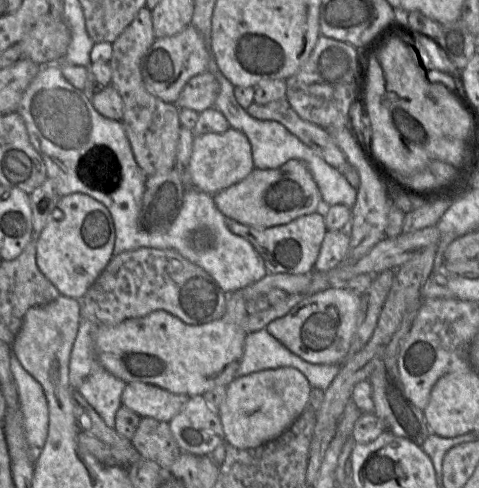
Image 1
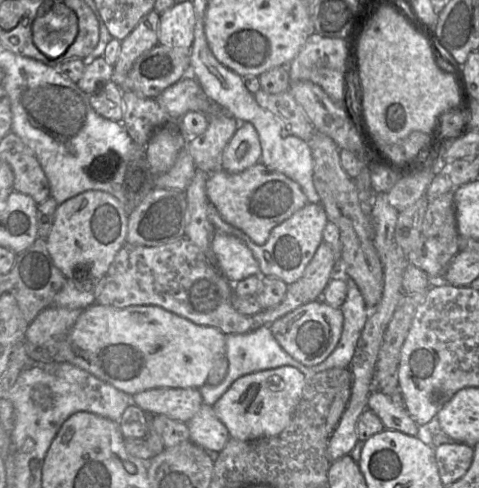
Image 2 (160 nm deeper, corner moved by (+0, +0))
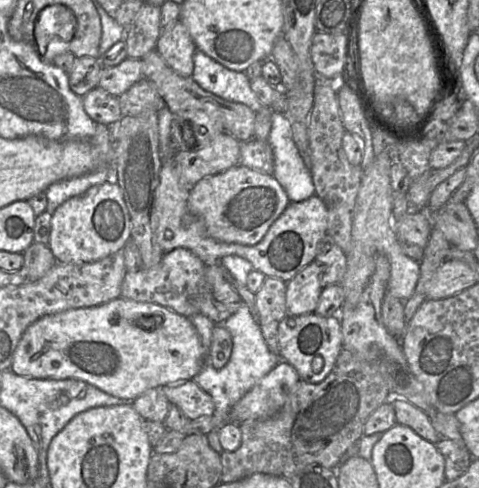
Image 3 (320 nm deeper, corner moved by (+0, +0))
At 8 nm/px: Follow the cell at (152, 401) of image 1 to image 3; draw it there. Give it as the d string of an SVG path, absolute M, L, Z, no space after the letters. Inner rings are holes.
M193 380L164 386L163 391L170 404L177 406L190 420L212 416L215 412L211 395Z

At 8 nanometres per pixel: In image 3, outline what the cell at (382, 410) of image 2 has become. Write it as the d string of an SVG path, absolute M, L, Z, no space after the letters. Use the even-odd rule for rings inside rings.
M393 399L396 423L414 430L419 436L431 443L438 443L441 436L433 427L429 416L407 399Z

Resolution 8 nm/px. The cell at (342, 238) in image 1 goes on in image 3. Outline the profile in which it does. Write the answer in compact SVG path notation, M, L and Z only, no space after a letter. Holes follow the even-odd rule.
M313 261L286 283L287 315L315 312L322 290L321 269Z

